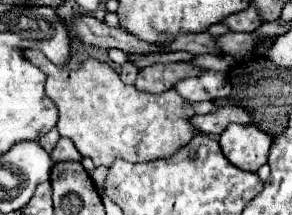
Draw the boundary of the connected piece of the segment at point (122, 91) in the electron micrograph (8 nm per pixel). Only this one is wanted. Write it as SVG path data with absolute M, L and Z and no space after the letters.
M26 50L24 54L34 66L38 66L48 76L46 94L54 100L54 104L60 110L60 120L56 124L60 136L74 140L74 146L78 148L78 152L84 158L90 158L94 166L110 168L112 162L118 158L128 162L152 162L152 160L168 158L176 154L180 148L184 148L190 142L190 138L198 134L198 130L190 122L190 118L196 116L192 104L180 98L176 90L168 90L162 94L144 94L136 90L134 86L126 86L108 64L98 62L94 58L88 58L78 70L68 70L68 68L58 68L56 64L52 64L40 50Z

